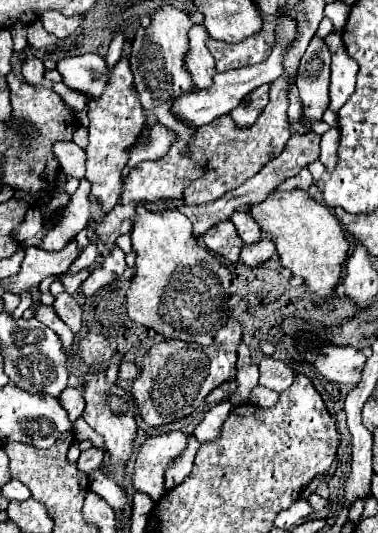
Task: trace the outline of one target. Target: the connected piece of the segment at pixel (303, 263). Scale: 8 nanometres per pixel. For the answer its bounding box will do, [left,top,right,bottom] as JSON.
[250,191,348,295]

